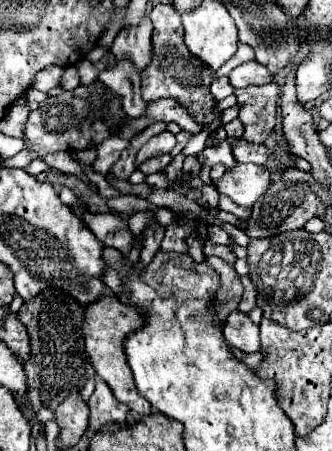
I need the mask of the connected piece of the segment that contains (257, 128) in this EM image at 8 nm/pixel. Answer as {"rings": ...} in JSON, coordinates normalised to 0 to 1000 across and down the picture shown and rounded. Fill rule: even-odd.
{"rings":[[[813,182],[795,191],[747,191],[729,200],[705,204],[717,213],[717,231],[729,235],[723,244],[723,266],[741,279],[741,306],[765,319],[795,319],[801,302],[819,293],[831,279],[831,222],[837,222],[837,186]]]}

